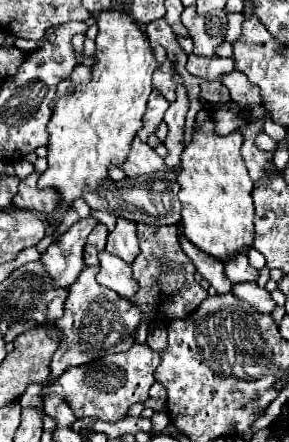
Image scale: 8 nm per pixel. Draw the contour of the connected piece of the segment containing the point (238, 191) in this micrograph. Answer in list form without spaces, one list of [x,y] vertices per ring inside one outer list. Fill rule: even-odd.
[[[212,118],[196,122],[192,142],[186,144],[182,152],[182,172],[176,178],[180,184],[178,198],[182,204],[184,236],[218,260],[250,248],[254,238],[254,182],[242,162],[242,142],[244,138],[240,132],[218,136]]]

